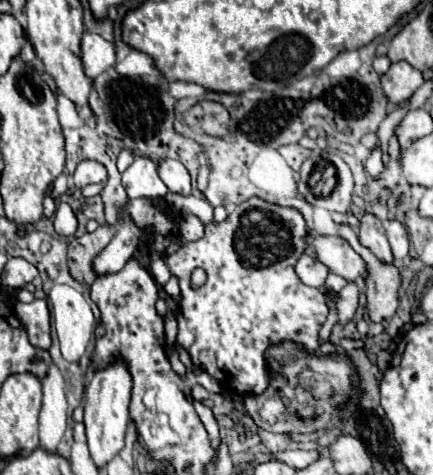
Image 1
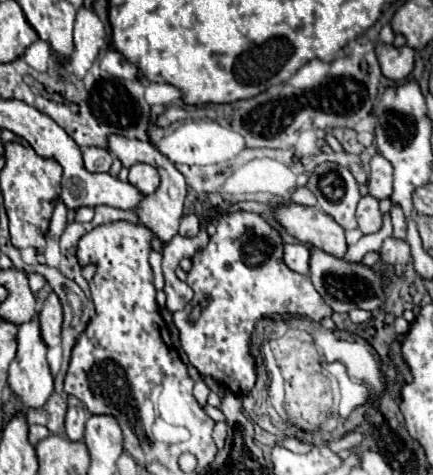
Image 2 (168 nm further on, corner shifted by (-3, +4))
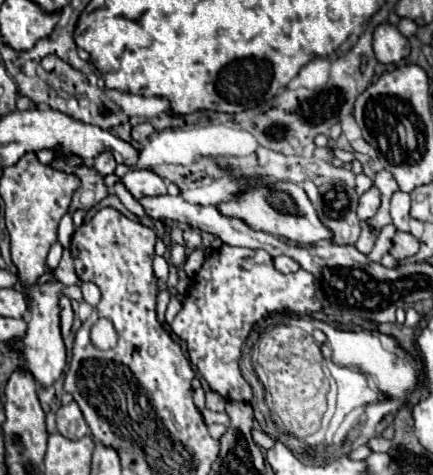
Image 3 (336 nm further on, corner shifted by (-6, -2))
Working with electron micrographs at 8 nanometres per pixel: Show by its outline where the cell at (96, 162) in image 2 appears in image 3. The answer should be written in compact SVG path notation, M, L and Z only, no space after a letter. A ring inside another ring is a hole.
M102 152L102 154L98 154L96 158L94 158L94 170L98 172L98 174L112 174L114 170L116 170L116 160L114 160L114 156L110 154L110 152Z

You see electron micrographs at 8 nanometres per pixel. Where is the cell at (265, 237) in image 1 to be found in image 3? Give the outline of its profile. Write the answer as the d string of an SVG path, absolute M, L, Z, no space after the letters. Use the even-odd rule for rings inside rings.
M222 244L192 278L188 294L182 300L182 310L176 314L170 328L188 344L192 364L214 392L226 400L250 402L252 388L240 374L238 358L252 326L270 312L312 314L320 308L322 304L316 298L310 272L298 270L282 274L274 268L268 252Z

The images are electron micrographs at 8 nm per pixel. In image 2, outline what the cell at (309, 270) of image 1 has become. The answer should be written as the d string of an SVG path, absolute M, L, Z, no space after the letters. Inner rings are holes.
M285 244L285 256L283 260L293 272L299 274L309 274L309 260L311 260L311 250L305 244Z

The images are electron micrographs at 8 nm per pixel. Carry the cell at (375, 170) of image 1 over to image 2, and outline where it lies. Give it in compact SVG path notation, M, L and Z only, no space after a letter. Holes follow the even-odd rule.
M379 152L371 158L371 172L369 172L369 194L377 200L391 196L393 184L393 166L385 160Z

